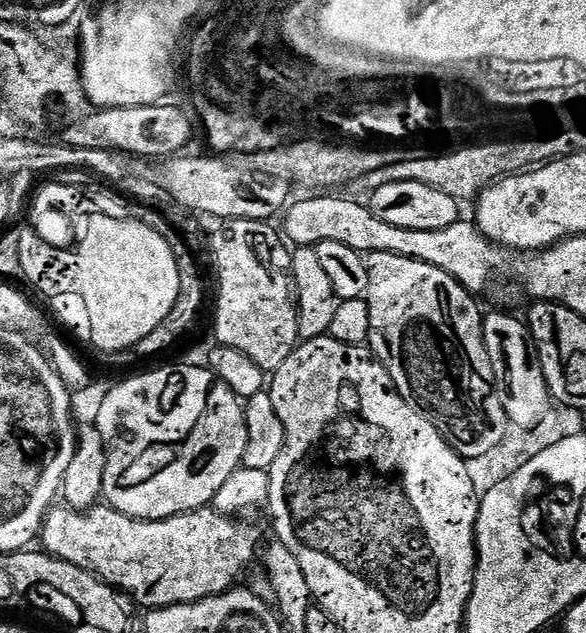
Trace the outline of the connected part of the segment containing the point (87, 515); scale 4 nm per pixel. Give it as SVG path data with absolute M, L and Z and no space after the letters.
M56 506L44 517L43 540L43 551L82 570L93 572L112 588L119 588L144 610L193 604L202 598L227 592L239 581L236 579L239 578L240 571L250 567L255 556L257 559L261 547L260 532L254 525L247 524L244 518L223 516L211 506L183 512L165 520L135 520L107 506L95 506L88 511Z

